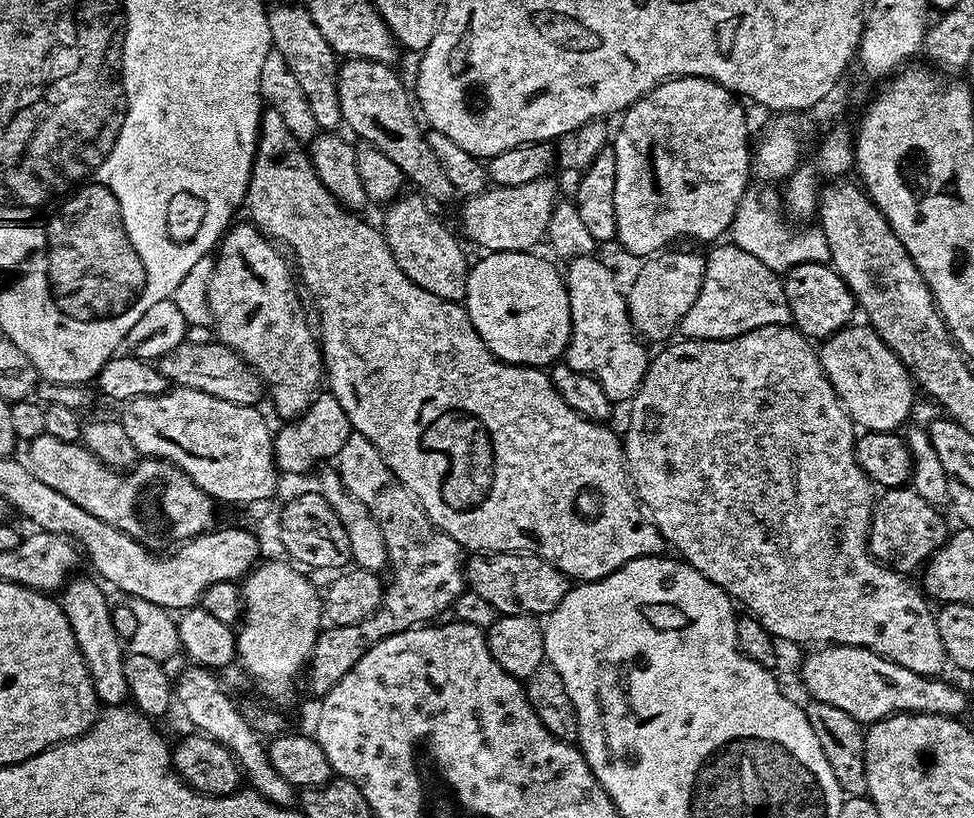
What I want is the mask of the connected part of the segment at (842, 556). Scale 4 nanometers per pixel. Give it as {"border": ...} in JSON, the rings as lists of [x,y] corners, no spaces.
{"border":[[[784,324],[762,326],[729,340],[678,340],[677,344],[669,343],[664,346],[669,348],[662,349],[657,356],[655,353],[649,359],[642,386],[630,401],[632,409],[628,412],[628,429],[622,432],[628,479],[636,499],[647,509],[657,530],[664,535],[665,545],[672,547],[673,544],[679,559],[698,570],[711,584],[727,592],[737,605],[745,604],[748,607],[745,609],[759,618],[764,629],[777,641],[789,640],[792,644],[807,646],[849,644],[869,648],[871,652],[877,652],[898,666],[906,666],[906,670],[914,670],[914,674],[939,677],[946,665],[946,657],[942,634],[938,634],[936,612],[931,608],[933,605],[917,585],[916,589],[908,581],[911,579],[905,573],[895,572],[887,564],[874,559],[868,551],[874,485],[858,466],[854,454],[857,429],[844,405],[836,397],[834,386],[830,386],[817,349],[810,343],[809,337],[801,334],[795,326]]]}

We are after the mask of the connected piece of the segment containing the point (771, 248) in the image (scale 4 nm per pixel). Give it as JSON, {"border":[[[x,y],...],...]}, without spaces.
{"border":[[[750,186],[742,194],[738,210],[732,219],[731,243],[758,258],[758,261],[768,266],[775,274],[787,274],[791,268],[799,264],[828,264],[830,246],[824,231],[818,226],[791,228],[784,221],[784,212],[786,216],[786,204],[781,193],[779,196],[772,188]]]}

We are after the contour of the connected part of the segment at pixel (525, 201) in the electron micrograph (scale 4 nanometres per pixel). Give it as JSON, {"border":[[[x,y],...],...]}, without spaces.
{"border":[[[545,178],[542,180],[535,180],[534,182],[526,182],[526,186],[510,186],[509,188],[497,188],[495,186],[489,187],[487,190],[480,192],[477,196],[467,197],[463,201],[464,205],[460,208],[460,228],[459,231],[462,233],[464,231],[463,239],[465,241],[473,240],[478,247],[484,248],[485,253],[490,252],[530,252],[533,251],[537,246],[536,243],[543,241],[548,235],[548,227],[550,226],[550,214],[555,210],[558,203],[558,195],[556,196],[556,184],[552,181],[552,178]]]}

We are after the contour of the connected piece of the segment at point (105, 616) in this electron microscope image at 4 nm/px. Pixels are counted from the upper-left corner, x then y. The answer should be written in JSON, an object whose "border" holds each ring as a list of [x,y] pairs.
{"border":[[[84,576],[77,580],[69,579],[59,593],[58,603],[70,622],[70,630],[78,642],[78,650],[88,667],[97,701],[104,706],[124,704],[129,699],[124,677],[126,648],[114,630],[114,622],[111,621],[113,605],[108,604],[104,597],[105,589],[95,579],[92,580],[87,580]]]}

